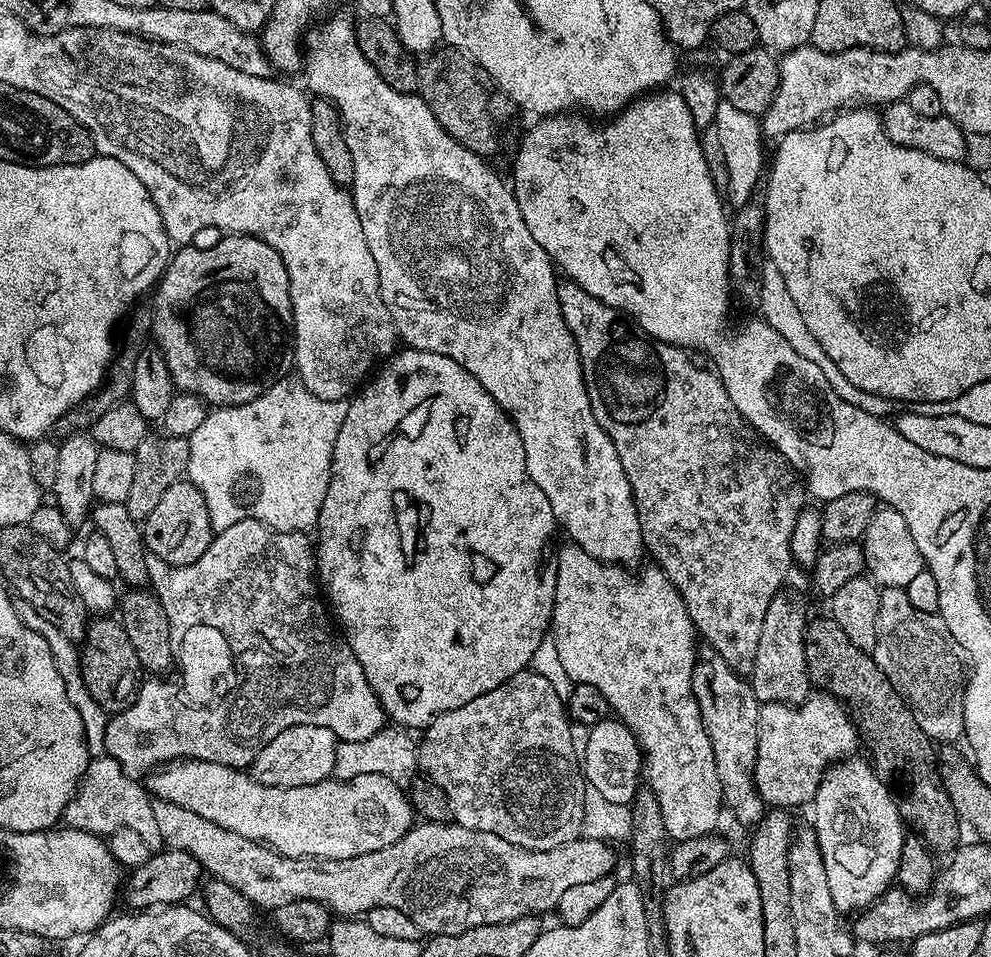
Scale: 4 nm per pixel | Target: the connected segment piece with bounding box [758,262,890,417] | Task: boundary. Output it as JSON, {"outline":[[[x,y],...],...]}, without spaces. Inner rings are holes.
{"outline":[[[770,262],[765,263],[762,270],[762,290],[758,307],[760,307],[759,315],[766,323],[774,330],[778,330],[778,334],[782,334],[782,338],[786,342],[790,342],[790,346],[794,346],[794,350],[798,350],[798,354],[802,354],[802,358],[810,358],[810,362],[814,362],[814,366],[818,366],[818,370],[822,370],[822,378],[826,378],[830,390],[834,390],[834,394],[838,394],[838,398],[842,398],[842,402],[850,402],[850,406],[858,406],[858,410],[870,409],[878,417],[885,415],[884,411],[890,408],[890,402],[885,396],[869,396],[866,390],[858,390],[858,386],[854,386],[854,382],[849,382],[846,374],[842,374],[842,370],[838,370],[838,366],[834,366],[834,362],[830,362],[830,358],[826,358],[826,350],[822,350],[822,346],[818,346],[818,342],[814,338],[814,334],[810,334],[810,330],[806,330],[806,321],[802,319],[802,313],[799,312],[797,304],[794,303],[794,297],[786,286],[786,278],[782,278],[782,274],[778,274],[778,266],[774,266]]]}

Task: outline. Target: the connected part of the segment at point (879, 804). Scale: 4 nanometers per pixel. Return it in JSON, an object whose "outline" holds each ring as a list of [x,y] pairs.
{"outline":[[[849,758],[833,764],[825,772],[816,791],[816,798],[810,811],[816,821],[816,837],[826,862],[826,879],[830,881],[830,898],[837,912],[841,914],[859,913],[868,905],[879,900],[893,887],[898,870],[898,858],[902,854],[906,825],[900,819],[893,789],[876,775],[876,769],[867,759]]]}

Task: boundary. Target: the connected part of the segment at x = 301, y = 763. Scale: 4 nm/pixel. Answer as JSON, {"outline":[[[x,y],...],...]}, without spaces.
{"outline":[[[290,726],[290,730],[282,730],[278,738],[262,746],[250,765],[250,775],[262,786],[293,788],[317,784],[333,775],[337,743],[338,738],[326,726]]]}

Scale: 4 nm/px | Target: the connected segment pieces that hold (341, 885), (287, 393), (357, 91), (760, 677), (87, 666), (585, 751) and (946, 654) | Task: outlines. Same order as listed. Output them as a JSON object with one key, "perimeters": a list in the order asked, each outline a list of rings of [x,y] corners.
{"perimeters":[[[[156,800],[152,809],[165,849],[182,850],[198,858],[201,869],[211,879],[226,882],[226,886],[234,886],[234,890],[241,892],[257,909],[273,910],[290,902],[313,899],[314,902],[324,904],[337,917],[360,918],[374,910],[374,906],[392,906],[394,910],[406,914],[410,922],[414,922],[414,926],[418,926],[421,933],[429,937],[462,934],[462,930],[474,930],[474,926],[490,926],[523,916],[551,913],[558,906],[558,898],[562,898],[565,890],[571,890],[581,882],[594,882],[594,878],[613,875],[612,867],[616,864],[613,845],[607,840],[581,838],[566,842],[566,846],[554,846],[554,850],[526,850],[506,842],[506,838],[498,838],[498,834],[470,830],[455,822],[413,823],[407,834],[398,838],[398,842],[370,854],[358,854],[349,860],[295,860],[289,856],[279,856],[267,844],[242,838],[242,834],[234,834],[194,814],[194,810],[168,800]]],[[[281,378],[275,380],[272,385],[264,391],[258,398],[254,398],[245,404],[235,404],[229,408],[216,408],[209,411],[208,417],[194,430],[194,434],[187,437],[188,442],[188,471],[187,479],[192,481],[198,490],[202,490],[202,498],[206,498],[206,510],[210,514],[210,522],[216,532],[226,530],[234,526],[234,522],[243,520],[257,520],[266,527],[273,528],[279,532],[303,532],[311,533],[318,522],[318,514],[322,510],[322,498],[326,498],[326,490],[330,486],[330,470],[332,469],[332,459],[334,458],[334,442],[338,442],[338,430],[342,430],[342,422],[346,418],[346,410],[349,406],[348,400],[323,400],[310,390],[299,378]]],[[[332,14],[327,17],[325,24],[317,23],[309,27],[303,37],[302,44],[306,51],[303,53],[302,76],[308,79],[307,91],[313,97],[328,100],[336,107],[340,115],[340,125],[344,128],[346,146],[350,146],[350,162],[354,162],[354,178],[350,185],[352,201],[358,210],[358,222],[362,222],[362,234],[366,234],[366,246],[370,246],[370,254],[374,254],[374,266],[378,266],[378,286],[382,294],[382,302],[386,302],[386,310],[390,310],[390,318],[396,327],[396,335],[409,348],[426,350],[434,354],[442,354],[446,358],[454,358],[462,370],[466,370],[498,402],[498,406],[512,419],[518,434],[522,438],[522,450],[526,450],[526,470],[530,470],[530,478],[546,494],[550,502],[550,510],[554,510],[557,525],[568,535],[571,543],[577,544],[586,554],[604,561],[605,564],[617,566],[632,566],[640,560],[640,555],[645,555],[646,549],[642,530],[636,513],[636,503],[630,490],[630,480],[626,478],[626,470],[622,470],[622,462],[618,459],[618,450],[614,450],[614,442],[598,426],[594,418],[594,410],[590,406],[590,398],[586,394],[586,386],[582,378],[582,366],[578,358],[578,346],[562,318],[562,310],[558,302],[558,277],[557,269],[552,259],[534,242],[534,234],[526,222],[522,222],[522,210],[518,210],[518,202],[514,198],[511,187],[500,181],[500,176],[488,165],[485,157],[477,156],[466,146],[462,146],[434,118],[430,106],[416,92],[399,92],[394,90],[366,62],[362,50],[358,50],[356,41],[356,25],[344,16]]],[[[790,588],[776,592],[766,608],[762,622],[761,637],[754,666],[748,674],[748,681],[754,690],[756,700],[761,703],[795,704],[799,706],[812,692],[806,662],[805,630],[808,625],[803,598]]],[[[96,618],[88,625],[80,648],[80,676],[86,682],[94,702],[109,714],[125,712],[141,695],[142,669],[134,645],[126,638],[126,630],[116,618]]],[[[609,718],[587,729],[585,736],[588,737],[584,744],[582,740],[582,771],[587,787],[598,790],[598,794],[602,794],[602,798],[607,798],[610,802],[631,805],[636,789],[642,784],[642,753],[635,734],[619,718]]],[[[881,587],[876,644],[871,654],[932,741],[956,742],[952,740],[963,737],[966,657],[943,618],[935,612],[916,610],[904,589]]]]}

